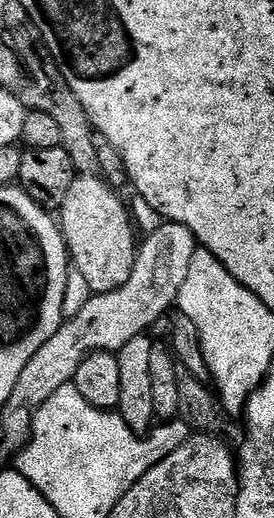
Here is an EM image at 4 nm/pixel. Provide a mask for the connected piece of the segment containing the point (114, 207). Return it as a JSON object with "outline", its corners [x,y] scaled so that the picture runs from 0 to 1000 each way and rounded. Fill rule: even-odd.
{"outline":[[[285,338],[259,351],[215,405],[223,458],[237,461],[259,517],[303,529],[339,568],[434,560],[449,544],[478,537],[493,514],[507,456],[460,388],[453,394],[427,378],[438,376],[365,338]]]}

